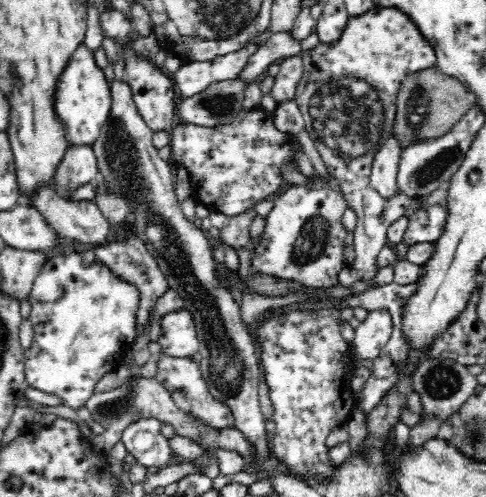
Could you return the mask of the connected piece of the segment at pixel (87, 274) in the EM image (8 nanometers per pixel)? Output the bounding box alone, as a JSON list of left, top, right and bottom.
[24,253,139,410]

